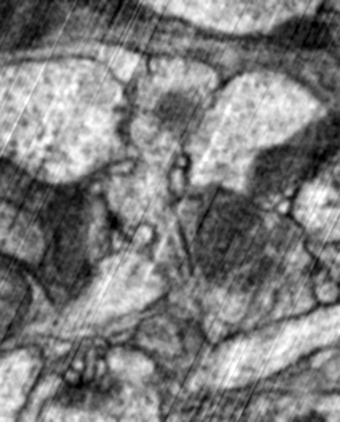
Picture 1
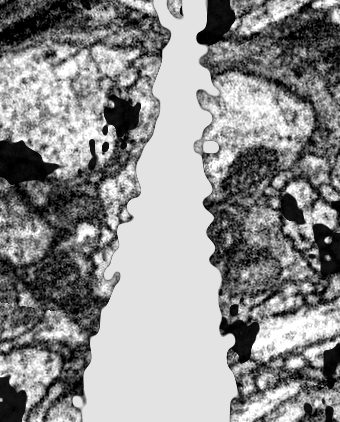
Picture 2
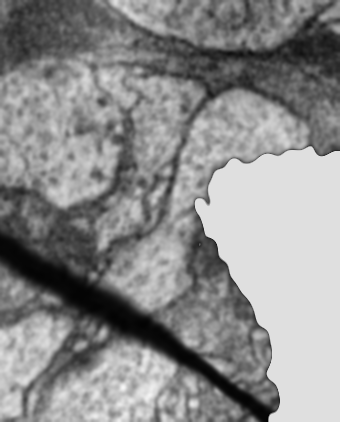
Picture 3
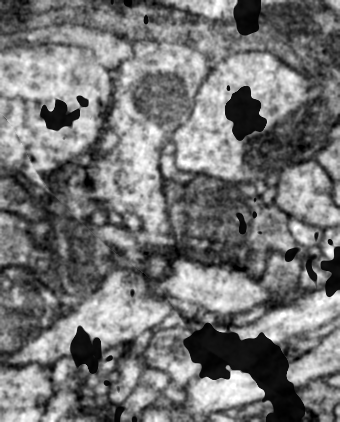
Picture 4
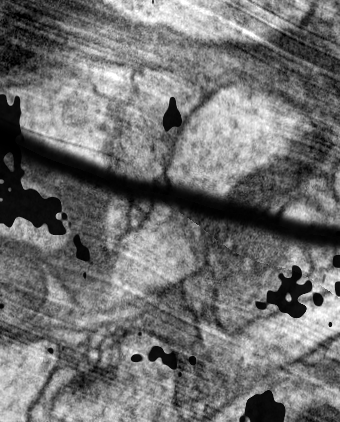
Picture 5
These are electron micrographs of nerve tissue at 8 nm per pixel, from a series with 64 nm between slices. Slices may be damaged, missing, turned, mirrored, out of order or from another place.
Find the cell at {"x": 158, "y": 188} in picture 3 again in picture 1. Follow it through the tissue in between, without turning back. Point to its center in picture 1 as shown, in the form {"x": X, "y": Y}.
{"x": 178, "y": 183}

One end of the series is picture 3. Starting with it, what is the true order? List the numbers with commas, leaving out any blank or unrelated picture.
3, 2, 5, 1, 4

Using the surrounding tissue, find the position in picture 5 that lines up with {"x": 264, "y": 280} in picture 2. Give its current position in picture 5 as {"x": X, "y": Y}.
{"x": 273, "y": 251}

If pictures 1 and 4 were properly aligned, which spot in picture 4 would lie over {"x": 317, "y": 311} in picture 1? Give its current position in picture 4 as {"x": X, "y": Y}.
{"x": 303, "y": 298}

